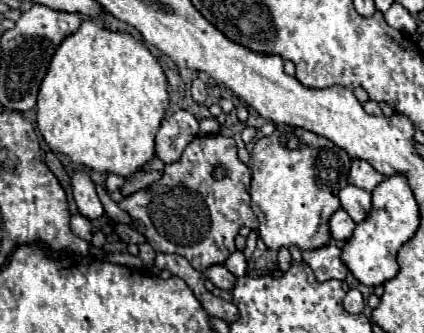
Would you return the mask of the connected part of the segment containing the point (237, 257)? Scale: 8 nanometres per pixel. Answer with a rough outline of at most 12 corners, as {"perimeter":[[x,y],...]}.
{"perimeter":[[242,252],[226,260],[226,266],[234,276],[246,272],[246,258]]}

